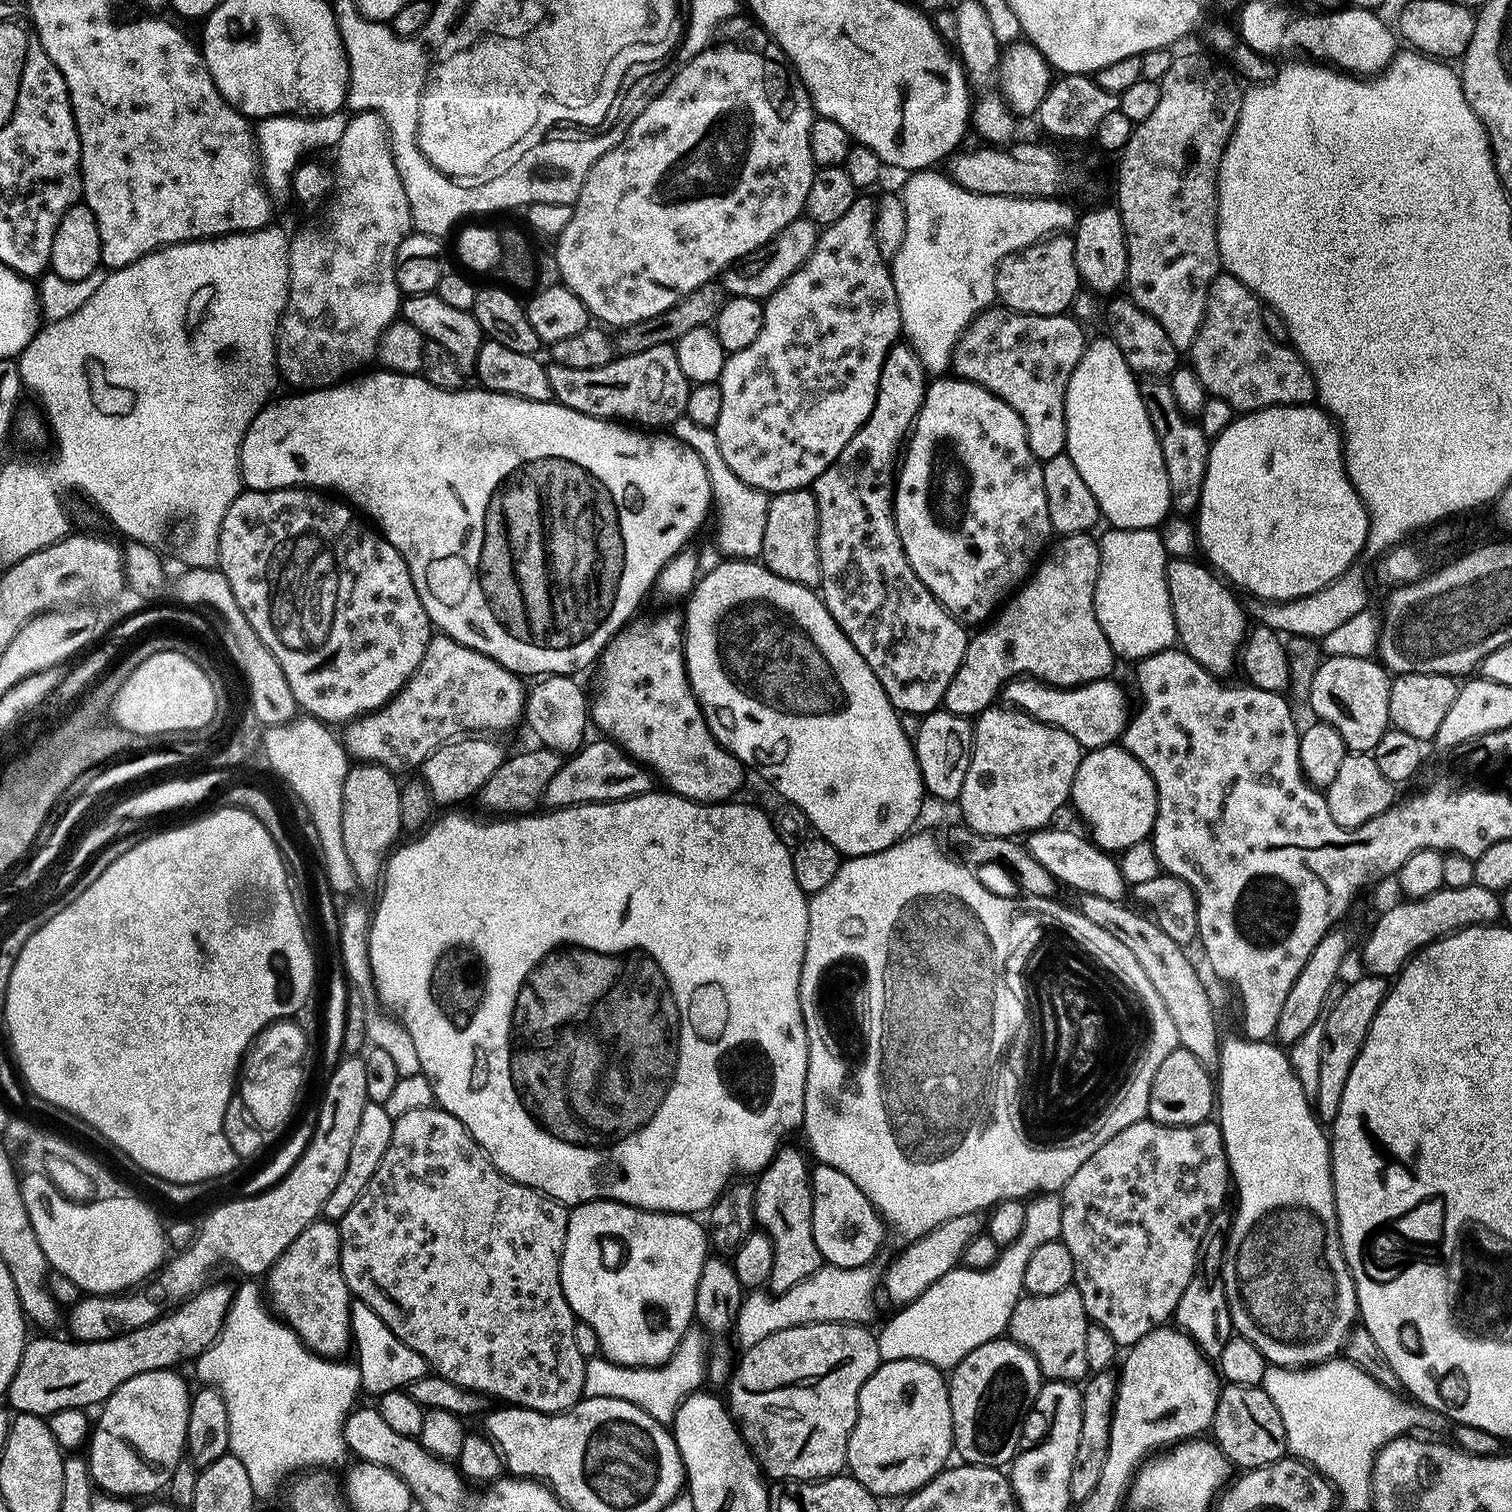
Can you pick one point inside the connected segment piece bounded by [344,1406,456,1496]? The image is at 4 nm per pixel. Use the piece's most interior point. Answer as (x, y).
(365, 1432)

